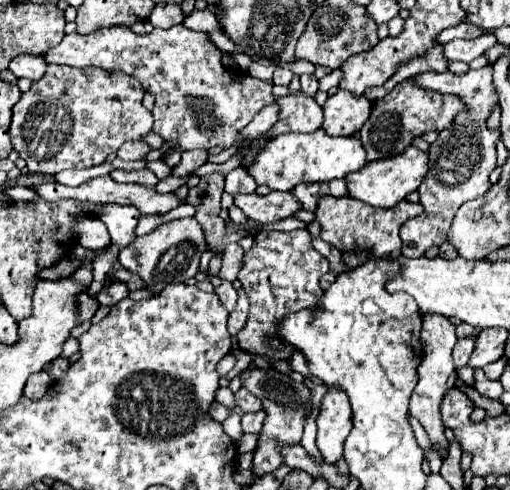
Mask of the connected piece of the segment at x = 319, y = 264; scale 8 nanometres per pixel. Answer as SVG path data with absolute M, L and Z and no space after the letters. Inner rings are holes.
M308 230L292 232L258 232L254 236L254 246L244 254L242 270L238 280L250 300L250 314L244 328L238 332L240 350L248 354L266 356L270 360L290 360L296 352L292 344L278 336L278 322L300 310L314 310L324 296L318 278L328 272L328 260L314 250L312 236ZM270 338L280 342L278 348L270 346Z

